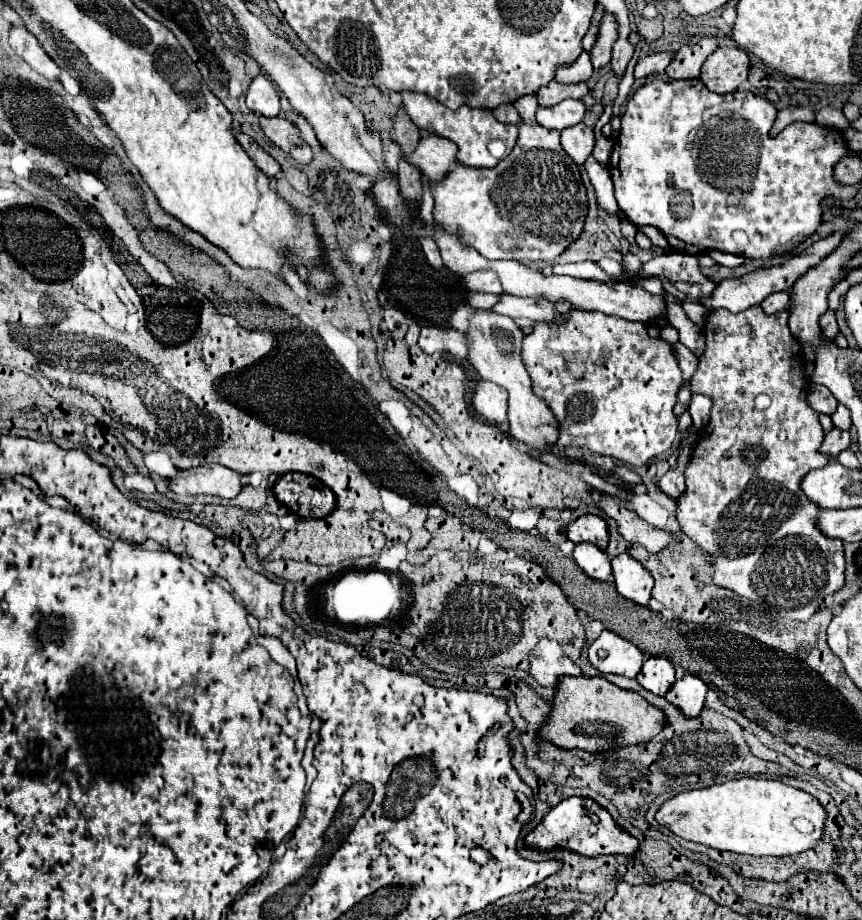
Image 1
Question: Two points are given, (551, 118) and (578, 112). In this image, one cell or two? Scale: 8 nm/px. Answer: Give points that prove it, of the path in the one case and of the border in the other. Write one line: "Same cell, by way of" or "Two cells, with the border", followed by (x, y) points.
Same cell, by way of (578, 114)

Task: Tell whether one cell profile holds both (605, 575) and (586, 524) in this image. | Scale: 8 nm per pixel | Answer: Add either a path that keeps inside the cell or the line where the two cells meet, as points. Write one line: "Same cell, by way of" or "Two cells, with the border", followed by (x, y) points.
Two cells, with the border (576, 544), (584, 542), (592, 543), (593, 545), (596, 545), (599, 549), (606, 551)

